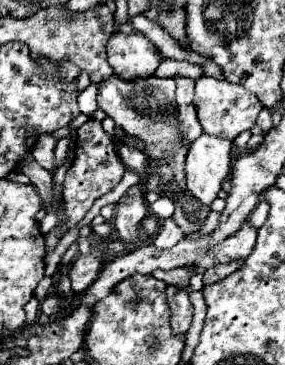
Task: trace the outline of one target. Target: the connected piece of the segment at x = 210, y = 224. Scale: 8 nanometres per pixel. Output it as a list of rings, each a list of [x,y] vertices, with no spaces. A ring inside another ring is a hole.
[[[211,211],[208,218],[206,218],[206,222],[202,226],[202,232],[192,234],[192,236],[188,236],[188,238],[198,238],[198,236],[202,236],[202,234],[210,234],[219,225],[219,218],[219,212]]]

